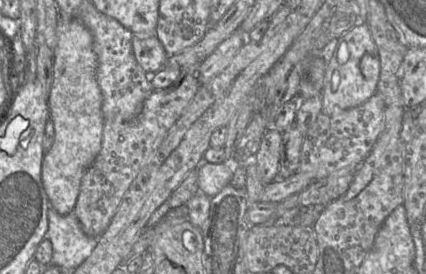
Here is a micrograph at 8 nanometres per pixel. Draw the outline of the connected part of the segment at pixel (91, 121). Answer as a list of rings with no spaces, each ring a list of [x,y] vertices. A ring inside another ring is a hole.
[[[59,17],[53,58],[53,82],[48,97],[54,141],[42,161],[41,180],[49,204],[60,215],[73,212],[83,175],[102,147],[103,96],[96,78],[97,56],[91,32],[74,17]]]

